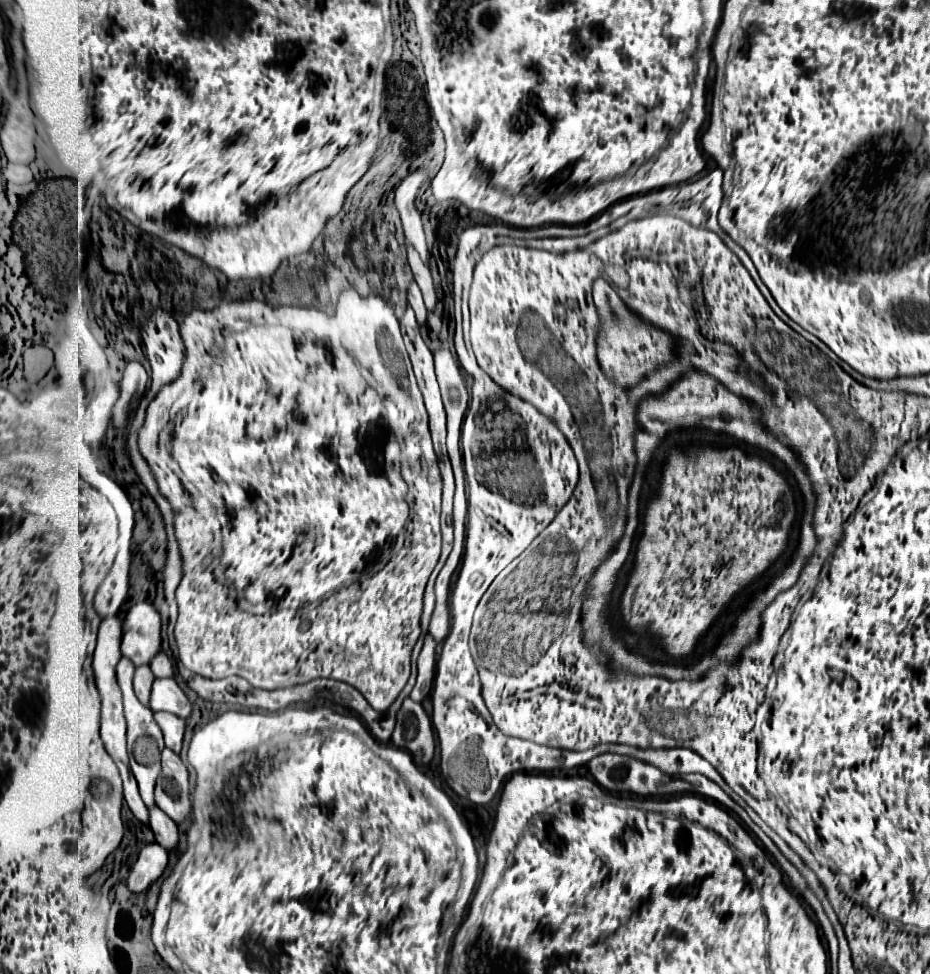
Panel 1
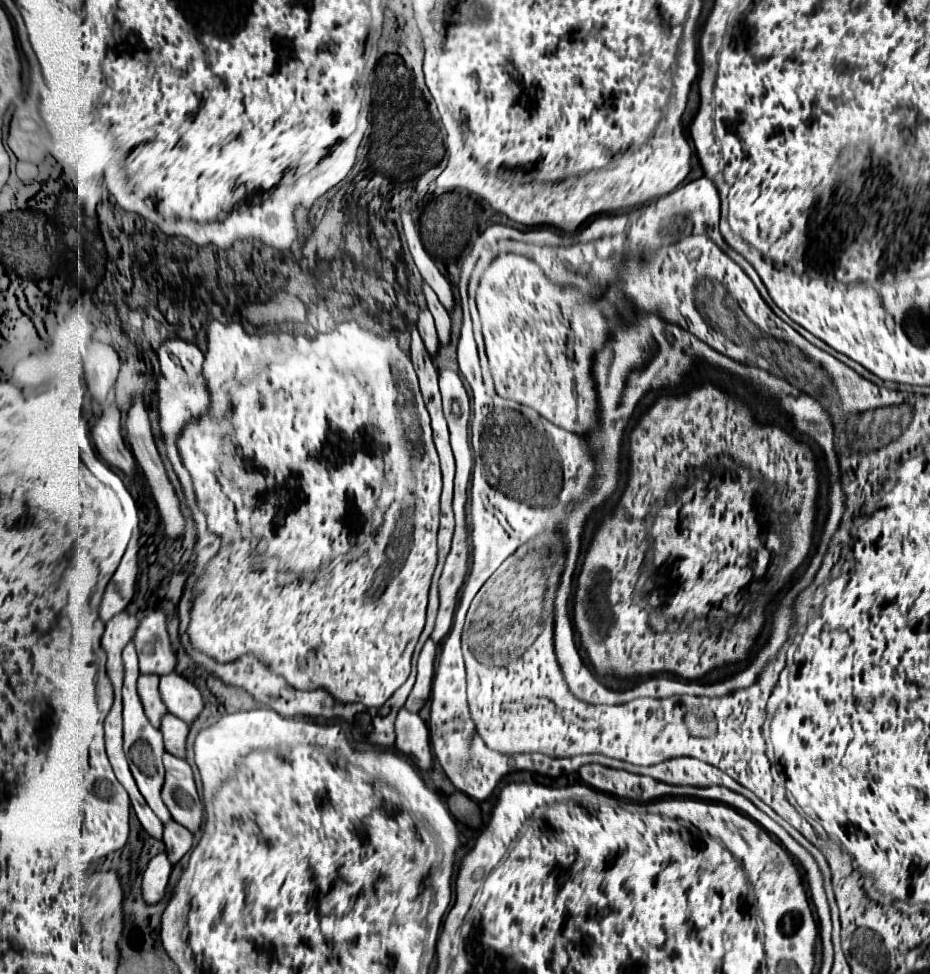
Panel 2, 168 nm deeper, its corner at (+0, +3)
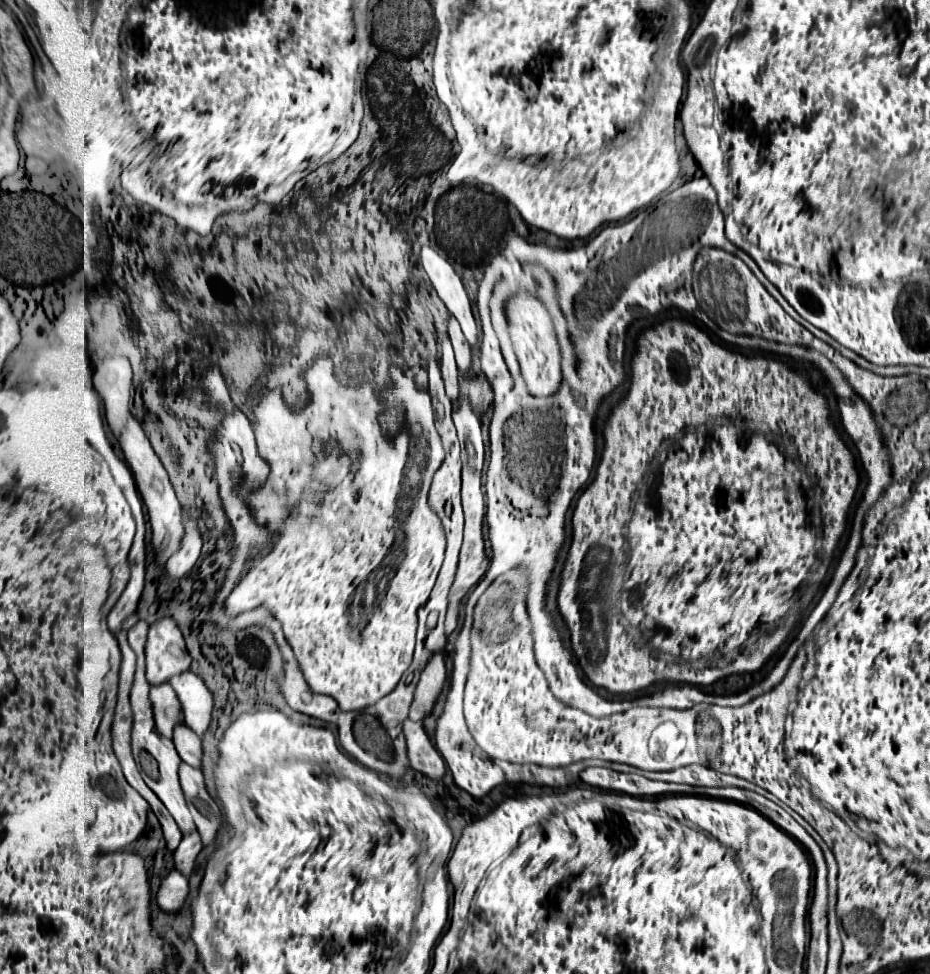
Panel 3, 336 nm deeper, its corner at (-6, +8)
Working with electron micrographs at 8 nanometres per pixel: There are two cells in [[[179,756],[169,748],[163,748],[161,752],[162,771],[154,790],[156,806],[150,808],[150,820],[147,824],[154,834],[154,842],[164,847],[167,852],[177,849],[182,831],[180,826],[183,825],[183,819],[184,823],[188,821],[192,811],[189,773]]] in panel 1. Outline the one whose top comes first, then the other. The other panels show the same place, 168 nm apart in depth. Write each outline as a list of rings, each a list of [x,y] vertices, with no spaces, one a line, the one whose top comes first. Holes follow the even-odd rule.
[[[163,748],[162,771],[156,780],[154,799],[156,807],[181,826],[183,819],[185,823],[191,815],[192,802],[188,769],[179,756]]]
[[[159,807],[150,808],[150,820],[147,825],[154,834],[154,842],[164,847],[167,852],[177,849],[182,829]]]

